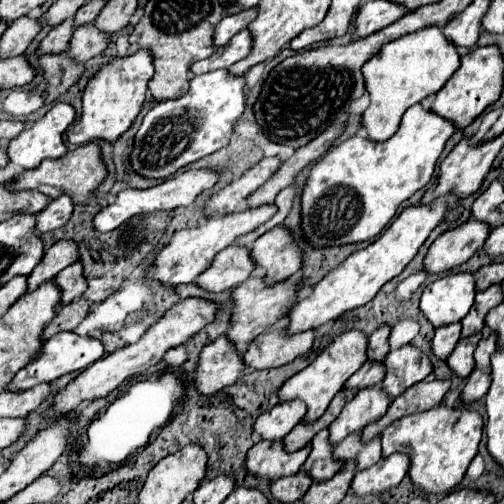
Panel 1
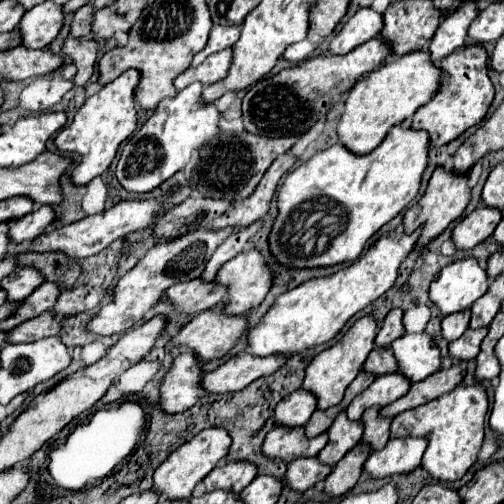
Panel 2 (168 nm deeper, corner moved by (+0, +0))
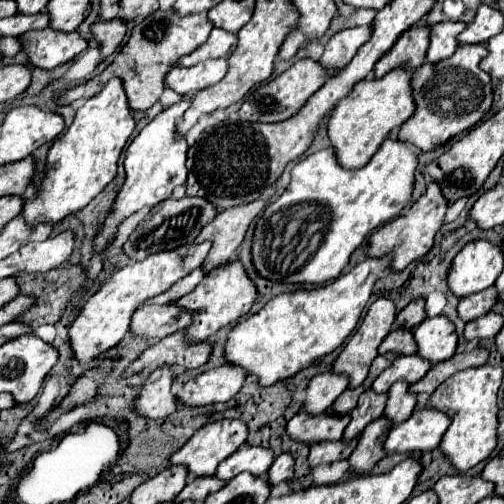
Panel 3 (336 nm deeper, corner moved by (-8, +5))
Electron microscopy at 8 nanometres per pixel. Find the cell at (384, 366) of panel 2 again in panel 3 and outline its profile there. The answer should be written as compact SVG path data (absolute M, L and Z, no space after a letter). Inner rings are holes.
M396 329L392 331L378 347L378 351L384 355L388 351L396 351L400 355L412 355L418 351L418 345L414 341L414 333L408 329Z

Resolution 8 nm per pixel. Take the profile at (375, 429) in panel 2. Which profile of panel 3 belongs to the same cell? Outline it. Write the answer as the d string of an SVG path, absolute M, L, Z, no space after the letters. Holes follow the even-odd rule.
M396 381L388 391L388 403L384 415L390 417L394 423L402 423L408 419L408 415L412 415L414 407L416 407L416 395L408 391L408 383Z

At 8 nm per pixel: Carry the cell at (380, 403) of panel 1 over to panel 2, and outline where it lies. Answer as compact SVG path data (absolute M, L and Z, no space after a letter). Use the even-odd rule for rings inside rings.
M400 372L378 376L362 394L358 394L350 402L350 406L346 408L346 416L348 420L360 420L366 408L372 408L372 406L382 408L386 404L392 404L398 398L402 398L408 392L408 388L410 388L410 382Z

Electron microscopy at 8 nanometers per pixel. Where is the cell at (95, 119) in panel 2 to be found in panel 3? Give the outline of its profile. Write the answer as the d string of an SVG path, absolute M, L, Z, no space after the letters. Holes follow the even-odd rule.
M110 79L110 83L104 85L104 89L96 95L90 97L78 111L76 117L72 121L72 125L66 129L66 133L62 133L50 147L48 155L46 155L46 173L42 177L40 183L32 183L32 193L28 193L24 197L24 207L22 207L22 217L28 223L30 229L34 229L36 225L44 223L44 225L56 225L60 223L64 217L78 213L80 209L84 209L114 177L116 177L116 167L118 167L118 159L120 153L126 145L126 141L130 139L132 131L134 131L136 123L130 115L128 109L128 101L124 97L124 89L122 89L122 81L120 79Z

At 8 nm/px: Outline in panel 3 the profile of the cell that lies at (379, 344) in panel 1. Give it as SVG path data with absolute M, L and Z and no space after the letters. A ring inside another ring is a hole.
M424 297L414 299L412 303L408 303L396 317L396 327L400 329L414 329L418 323L422 323L426 319L426 309L424 309Z

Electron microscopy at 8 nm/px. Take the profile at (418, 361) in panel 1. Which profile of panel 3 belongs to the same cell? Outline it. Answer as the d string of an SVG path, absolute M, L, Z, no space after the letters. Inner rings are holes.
M444 315L424 319L414 329L414 337L418 343L418 353L426 357L430 363L440 363L452 357L458 345L454 323Z

